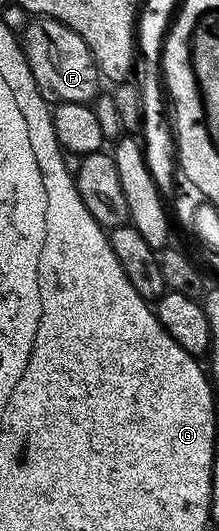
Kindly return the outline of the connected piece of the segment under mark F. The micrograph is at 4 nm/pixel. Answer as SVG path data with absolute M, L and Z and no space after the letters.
M50 17L35 18L24 28L22 32L23 56L32 71L32 77L36 81L37 90L47 104L55 105L60 102L76 102L91 104L100 93L98 87L102 84L101 74L98 72L98 65L95 63L91 49L80 35L68 26Z

